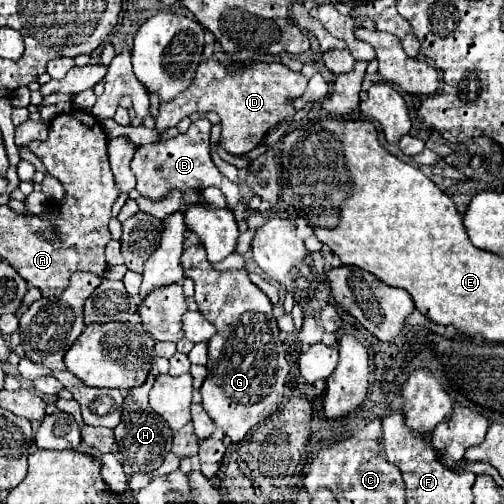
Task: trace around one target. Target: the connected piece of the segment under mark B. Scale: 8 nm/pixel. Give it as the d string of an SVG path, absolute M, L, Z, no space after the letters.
M197 118L191 122L191 126L185 134L179 134L171 140L161 140L155 144L139 146L139 150L135 152L135 156L131 160L131 170L139 172L139 176L135 176L137 178L137 190L147 198L159 200L171 188L205 190L207 186L215 186L225 194L227 208L233 212L235 206L241 202L239 188L237 188L237 184L227 180L217 170L217 166L213 164L211 154L209 154L209 150L211 150L209 148L209 130L211 130L211 122L207 118Z

